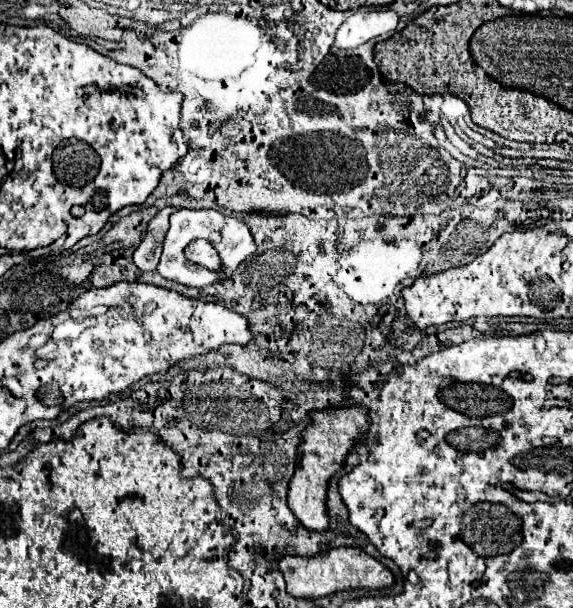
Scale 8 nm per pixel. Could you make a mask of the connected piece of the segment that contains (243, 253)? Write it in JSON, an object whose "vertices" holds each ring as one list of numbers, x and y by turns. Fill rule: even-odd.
{"vertices":[[229,216,229,220,221,220,221,224,225,224,229,232,221,232,221,236,209,236,209,240,217,240,217,248,229,248,229,260,225,260,225,276,231,276,237,266,257,248,245,222]]}

